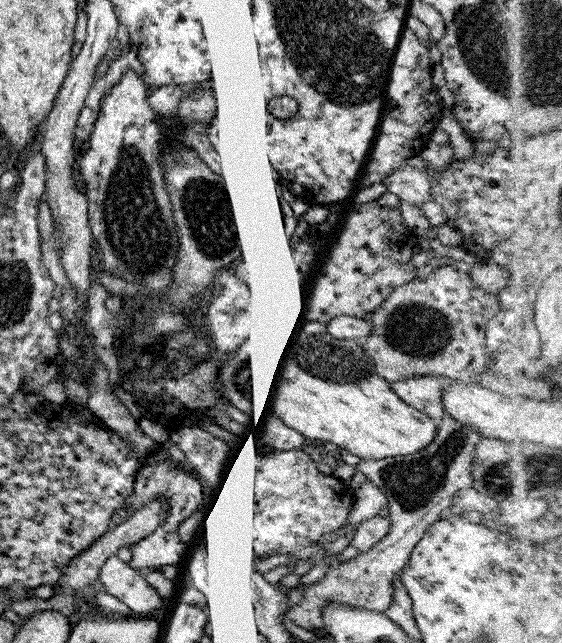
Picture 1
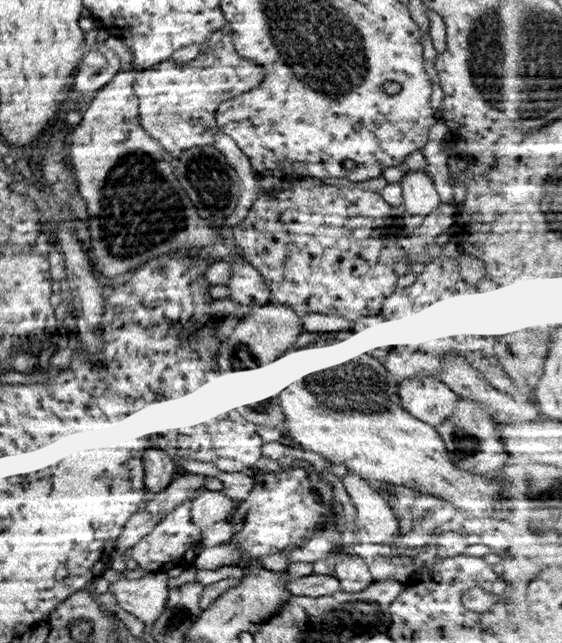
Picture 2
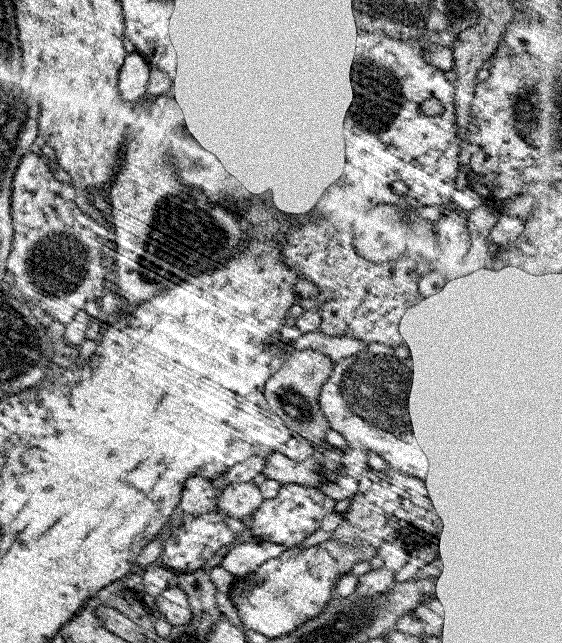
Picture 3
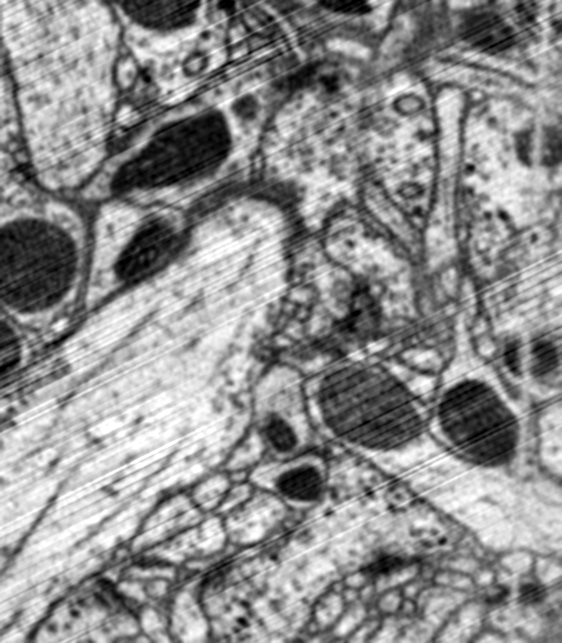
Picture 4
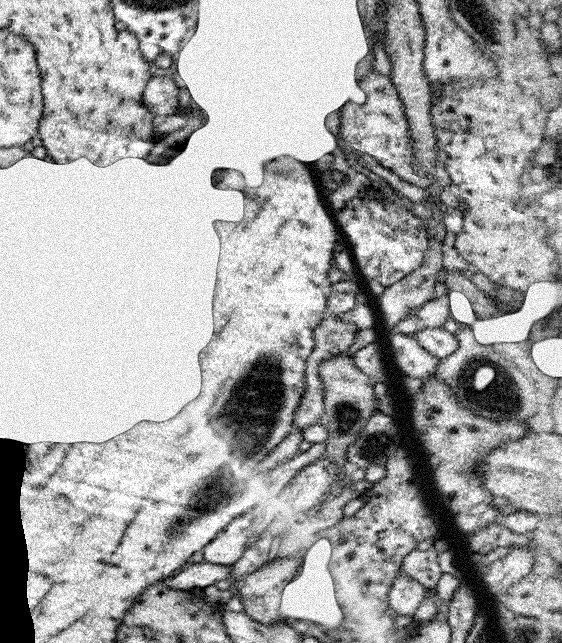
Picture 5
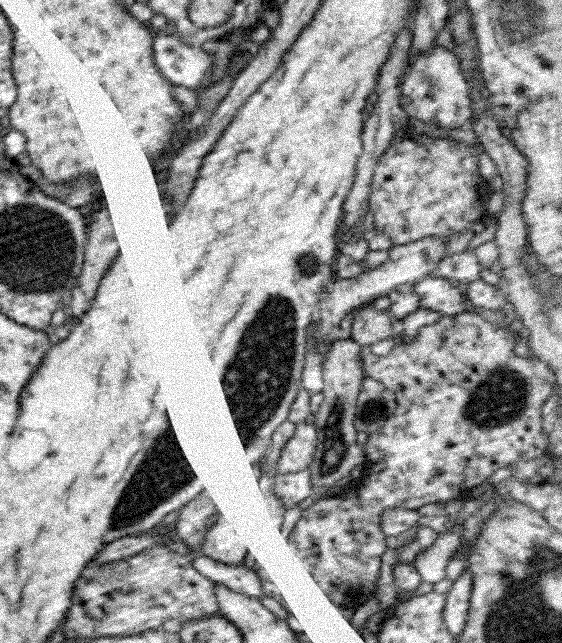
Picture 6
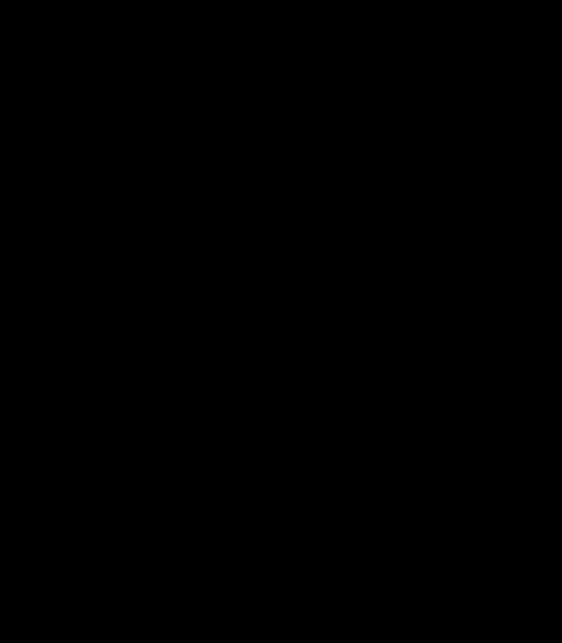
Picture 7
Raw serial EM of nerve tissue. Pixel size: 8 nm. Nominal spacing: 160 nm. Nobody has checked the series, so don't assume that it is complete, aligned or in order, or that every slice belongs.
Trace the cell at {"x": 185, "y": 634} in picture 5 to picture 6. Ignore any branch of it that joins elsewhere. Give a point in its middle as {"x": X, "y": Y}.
{"x": 131, "y": 596}

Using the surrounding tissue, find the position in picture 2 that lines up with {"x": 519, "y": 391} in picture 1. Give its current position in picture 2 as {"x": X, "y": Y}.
{"x": 525, "y": 412}

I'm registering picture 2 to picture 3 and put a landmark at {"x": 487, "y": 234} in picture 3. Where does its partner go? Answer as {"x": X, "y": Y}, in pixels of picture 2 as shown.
{"x": 453, "y": 206}

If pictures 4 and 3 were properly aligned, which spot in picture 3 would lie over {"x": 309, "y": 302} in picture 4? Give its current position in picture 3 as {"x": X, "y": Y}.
{"x": 333, "y": 296}

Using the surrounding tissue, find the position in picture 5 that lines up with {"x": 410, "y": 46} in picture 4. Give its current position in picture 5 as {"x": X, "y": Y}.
{"x": 369, "y": 18}

